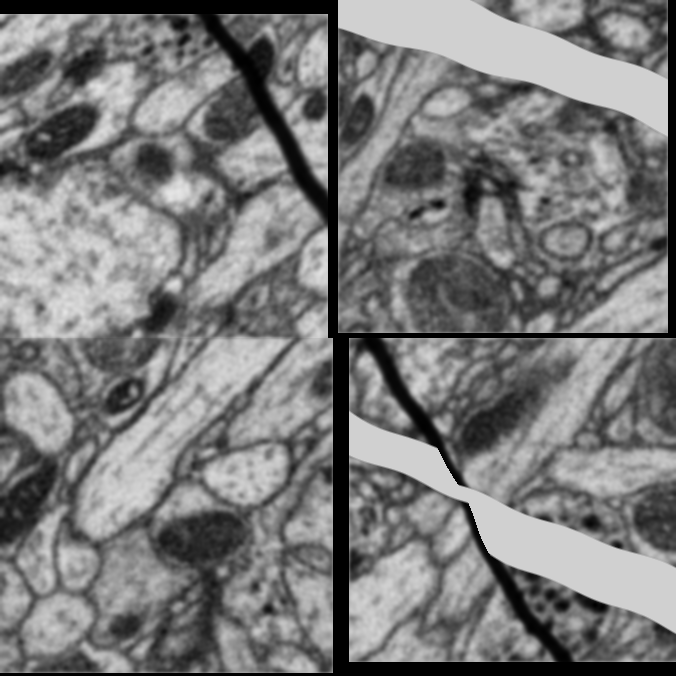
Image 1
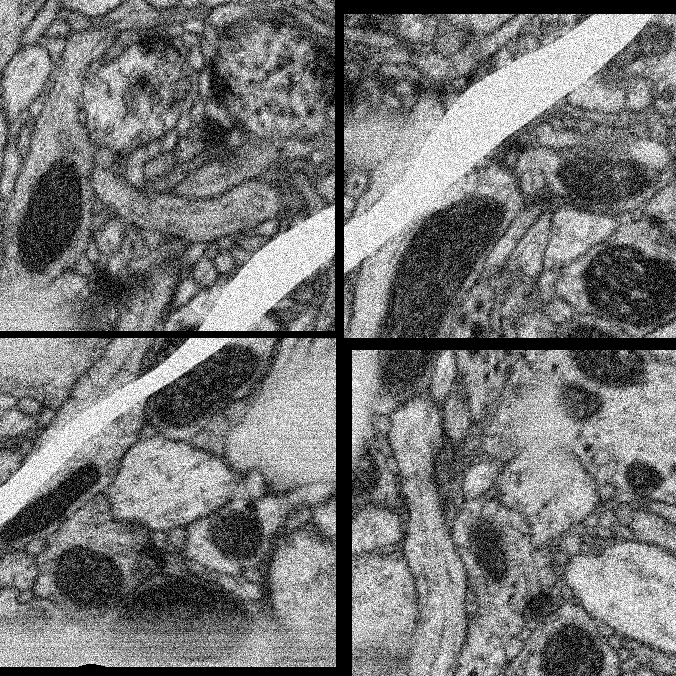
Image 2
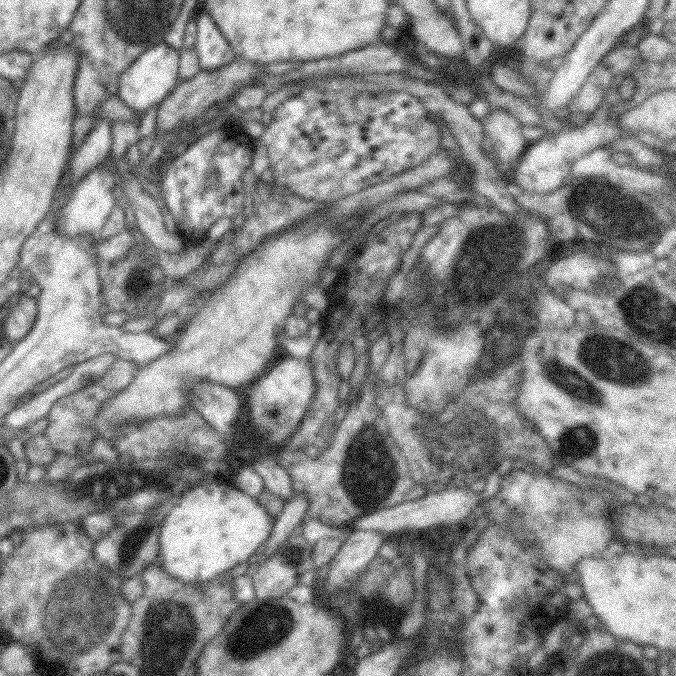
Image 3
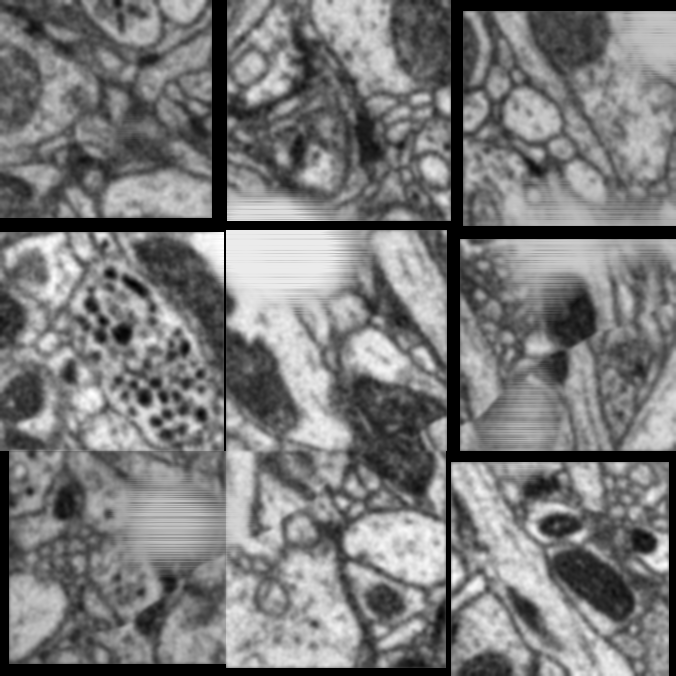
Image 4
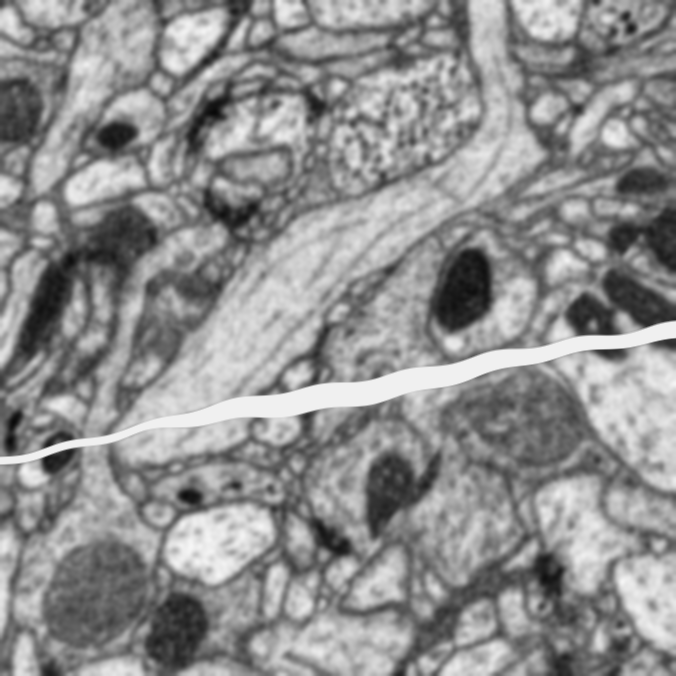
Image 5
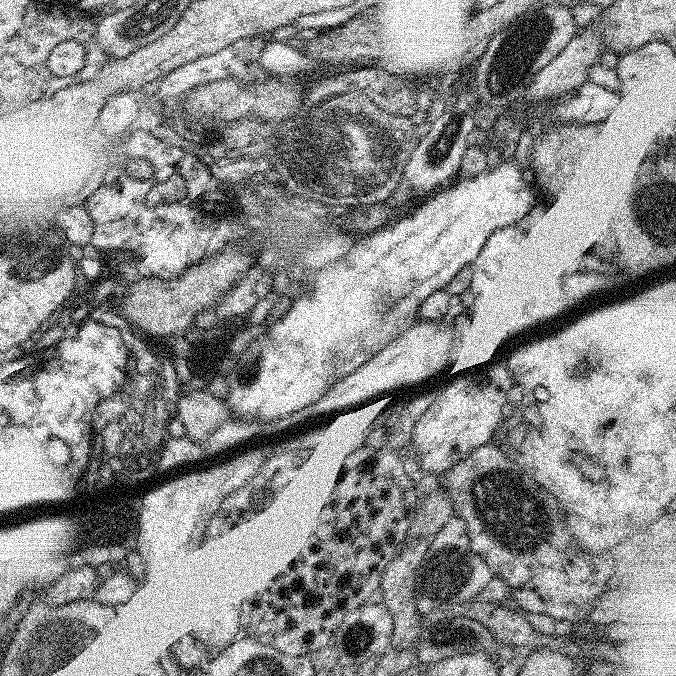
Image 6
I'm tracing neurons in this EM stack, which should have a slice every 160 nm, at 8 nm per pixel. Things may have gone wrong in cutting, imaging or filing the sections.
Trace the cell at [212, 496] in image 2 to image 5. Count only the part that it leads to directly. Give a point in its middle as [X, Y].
[210, 546]

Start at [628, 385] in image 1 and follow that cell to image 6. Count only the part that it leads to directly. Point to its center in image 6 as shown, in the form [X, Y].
[123, 586]

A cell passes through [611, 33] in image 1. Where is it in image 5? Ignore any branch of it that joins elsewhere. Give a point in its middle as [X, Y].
[290, 10]

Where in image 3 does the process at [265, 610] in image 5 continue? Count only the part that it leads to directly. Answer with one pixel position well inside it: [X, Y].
[295, 509]

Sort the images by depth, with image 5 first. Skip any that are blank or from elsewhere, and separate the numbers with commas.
5, 3, 2, 4, 6, 1

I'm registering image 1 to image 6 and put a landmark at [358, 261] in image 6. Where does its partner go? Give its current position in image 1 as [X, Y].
[211, 343]

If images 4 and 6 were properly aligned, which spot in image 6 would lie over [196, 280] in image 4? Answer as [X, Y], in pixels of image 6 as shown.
[217, 476]

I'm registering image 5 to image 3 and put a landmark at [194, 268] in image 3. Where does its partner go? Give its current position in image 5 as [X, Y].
[228, 236]

